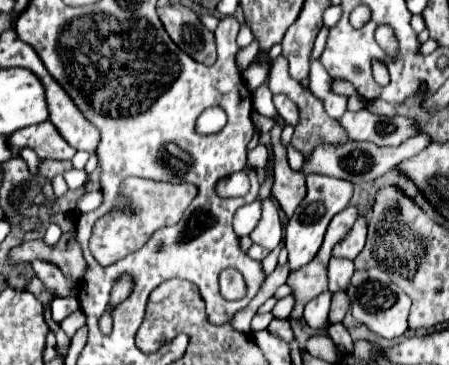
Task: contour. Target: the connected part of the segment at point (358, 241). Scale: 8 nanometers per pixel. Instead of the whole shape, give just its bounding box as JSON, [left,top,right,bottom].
[333,214,367,260]

